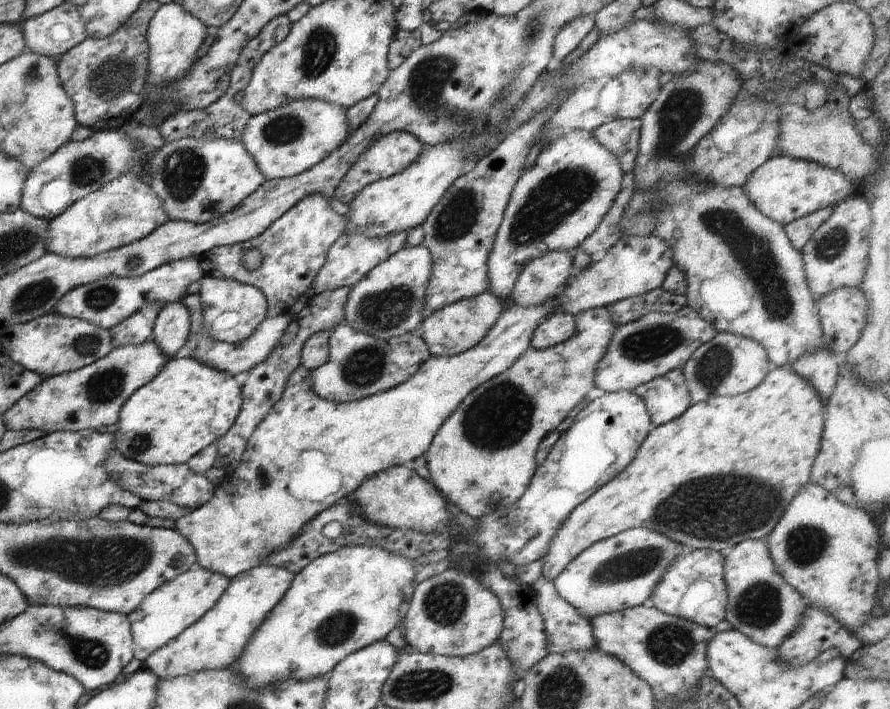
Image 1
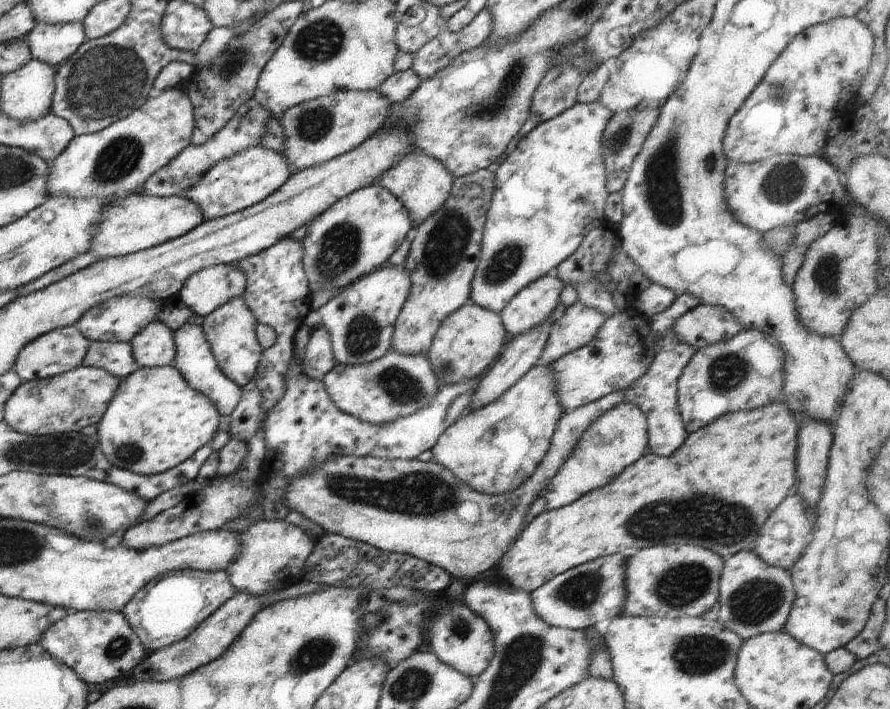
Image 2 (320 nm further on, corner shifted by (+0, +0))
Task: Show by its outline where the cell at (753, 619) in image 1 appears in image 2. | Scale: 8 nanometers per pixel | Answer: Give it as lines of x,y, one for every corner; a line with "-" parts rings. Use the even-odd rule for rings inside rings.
741,550
724,559
721,570
718,597
718,617
727,629
735,632
743,641
764,633
782,631
787,623
789,612
795,602
795,590
791,574
780,567
766,564
754,551

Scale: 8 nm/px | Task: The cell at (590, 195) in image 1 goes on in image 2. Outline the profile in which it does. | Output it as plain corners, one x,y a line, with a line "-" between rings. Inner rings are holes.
598,101
593,103
576,103
572,108
566,109
562,114
548,119
533,128
528,134
524,135
517,146
502,161
502,164
495,171
494,194
491,200
490,208
487,212
487,219
483,228
483,239
481,240
481,257
476,267
473,281
471,282
471,303
476,303
479,307
491,310
500,314
506,305
523,288
526,288
531,282
542,278
544,275
554,273
557,266
564,262
569,256
572,256
578,250
584,237
598,226
602,226
607,218
604,215
604,204
608,198
606,190
606,169
603,163
601,151
602,133
613,114

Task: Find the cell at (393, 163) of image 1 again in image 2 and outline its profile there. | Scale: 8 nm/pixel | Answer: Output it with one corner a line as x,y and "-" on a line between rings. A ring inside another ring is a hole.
416,149
405,155
389,171
386,171
377,182
387,188
406,207
413,229
420,226
429,216
432,216
449,197
453,174
437,159

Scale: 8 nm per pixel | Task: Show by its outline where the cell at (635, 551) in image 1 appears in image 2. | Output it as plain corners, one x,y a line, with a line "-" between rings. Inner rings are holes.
625,549
622,553
600,557
555,576
530,593
534,612
553,627
577,631
592,629
594,624
602,620
620,616
626,600
623,577
625,560
636,551
636,549

